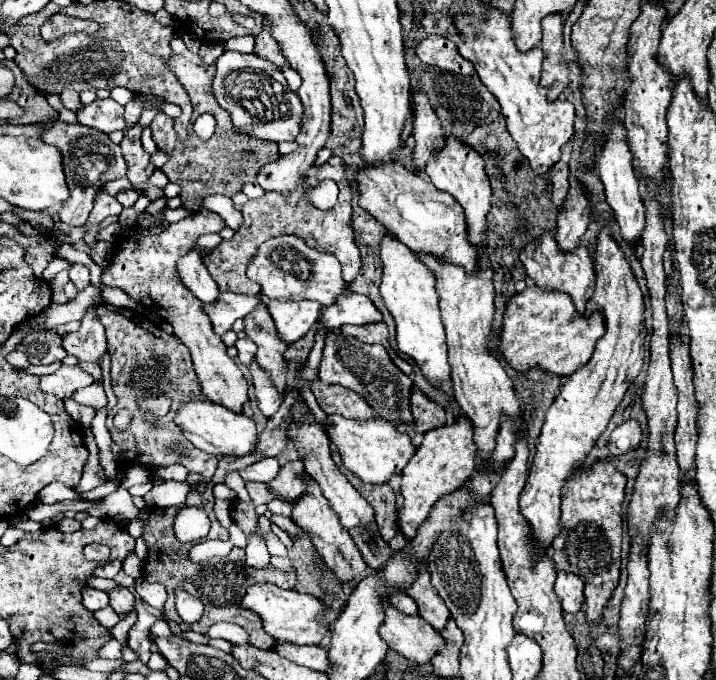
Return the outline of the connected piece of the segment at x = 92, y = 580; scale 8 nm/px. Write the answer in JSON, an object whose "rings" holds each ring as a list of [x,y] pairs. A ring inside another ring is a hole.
{"rings":[[[91,576],[86,580],[86,585],[89,587],[102,590],[104,592],[108,592],[110,591],[110,589],[116,587],[117,584],[114,580],[111,579],[104,579],[104,578]]]}

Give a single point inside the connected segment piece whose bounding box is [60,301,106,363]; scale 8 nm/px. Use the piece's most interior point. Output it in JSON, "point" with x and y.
{"point":[88,343]}

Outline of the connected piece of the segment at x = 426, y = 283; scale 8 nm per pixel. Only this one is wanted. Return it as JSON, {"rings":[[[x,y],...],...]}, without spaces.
{"rings":[[[394,237],[382,239],[380,257],[384,263],[384,275],[380,293],[384,297],[384,303],[388,311],[394,317],[396,323],[396,345],[404,355],[410,355],[424,377],[442,393],[450,397],[452,413],[458,419],[460,407],[456,399],[452,397],[452,369],[448,363],[448,349],[446,349],[446,333],[444,323],[440,319],[440,307],[438,307],[438,293],[436,293],[436,277],[434,273],[418,259],[414,251],[410,251],[406,245],[402,245]]]}

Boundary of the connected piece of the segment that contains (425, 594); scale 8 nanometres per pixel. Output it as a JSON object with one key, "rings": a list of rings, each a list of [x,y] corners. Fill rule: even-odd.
{"rings":[[[426,567],[420,569],[420,575],[416,575],[416,583],[412,583],[412,587],[408,587],[406,595],[410,595],[416,601],[418,615],[422,619],[426,619],[432,627],[442,629],[446,625],[446,621],[450,617],[450,611],[444,605],[438,591],[432,587],[430,573],[428,573]]]}

